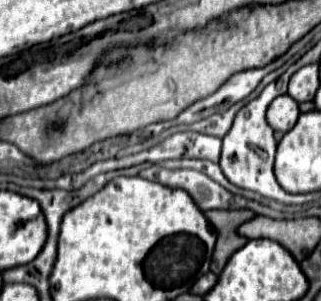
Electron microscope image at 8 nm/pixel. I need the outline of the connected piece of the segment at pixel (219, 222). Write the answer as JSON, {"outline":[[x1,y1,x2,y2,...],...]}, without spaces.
{"outline":[[238,209,238,211,208,211,204,213,210,225,216,229,216,249,212,253,212,265,210,271,220,273,226,265,226,261,236,253,240,247,246,245,246,239,236,233,238,225,252,219,254,211,250,209]]}

